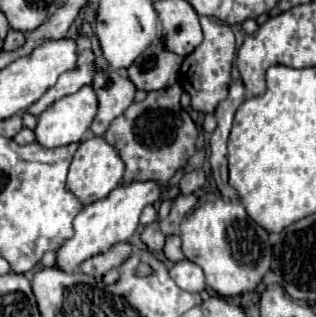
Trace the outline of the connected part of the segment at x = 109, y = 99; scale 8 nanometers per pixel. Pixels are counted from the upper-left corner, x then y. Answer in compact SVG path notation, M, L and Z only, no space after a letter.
M111 68L99 70L99 74L95 74L93 78L91 88L95 90L99 102L99 112L91 124L91 132L95 136L101 136L109 128L109 124L129 108L137 88L127 76Z

